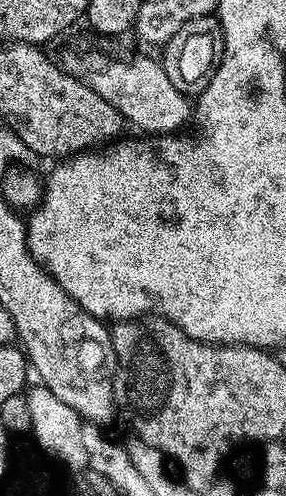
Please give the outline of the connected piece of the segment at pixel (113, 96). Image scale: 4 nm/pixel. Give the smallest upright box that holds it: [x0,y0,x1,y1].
[72,53,191,135]

